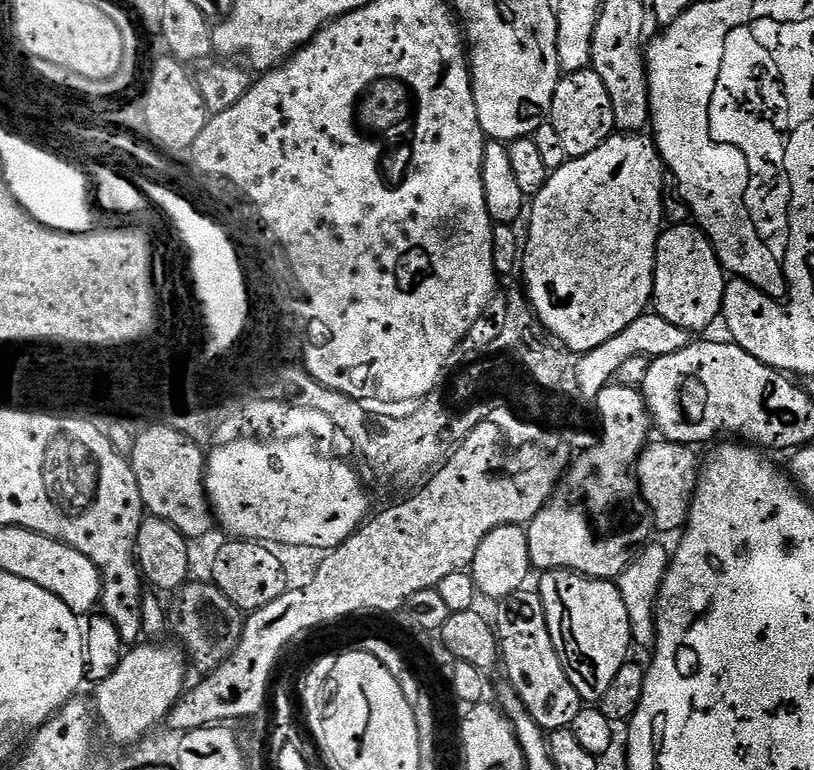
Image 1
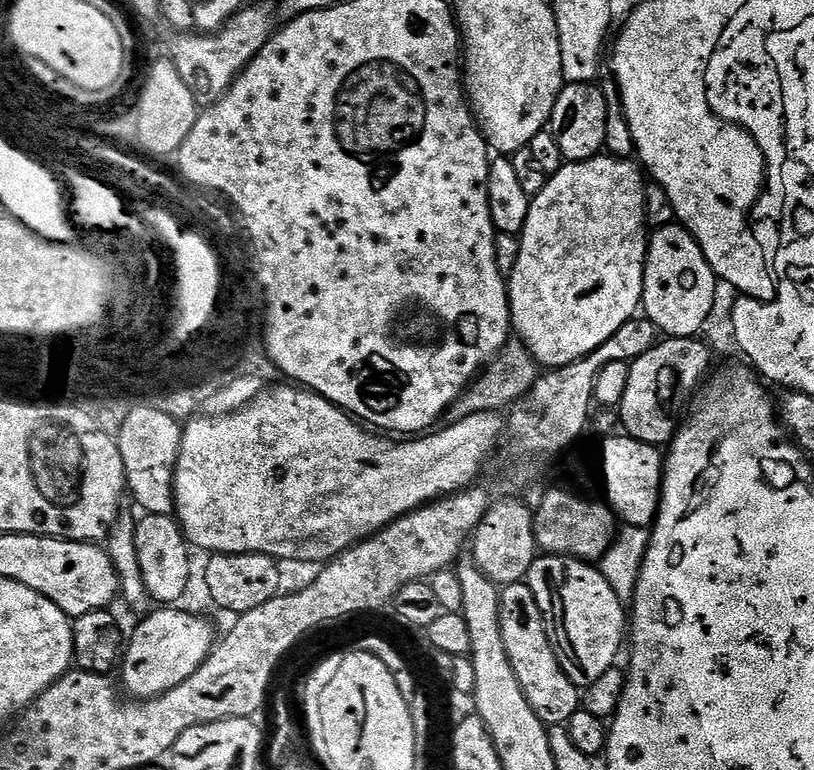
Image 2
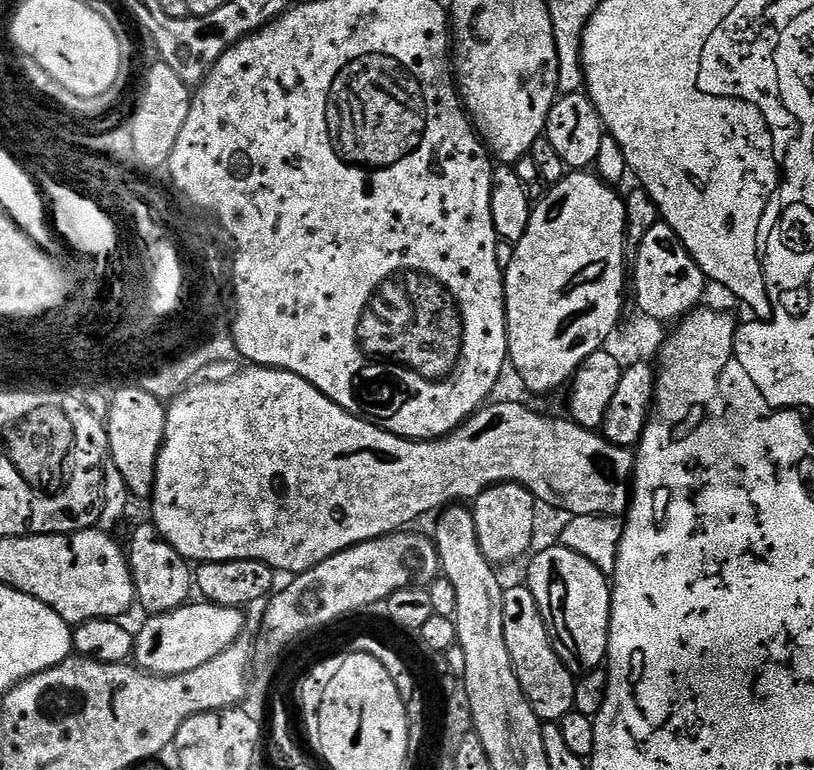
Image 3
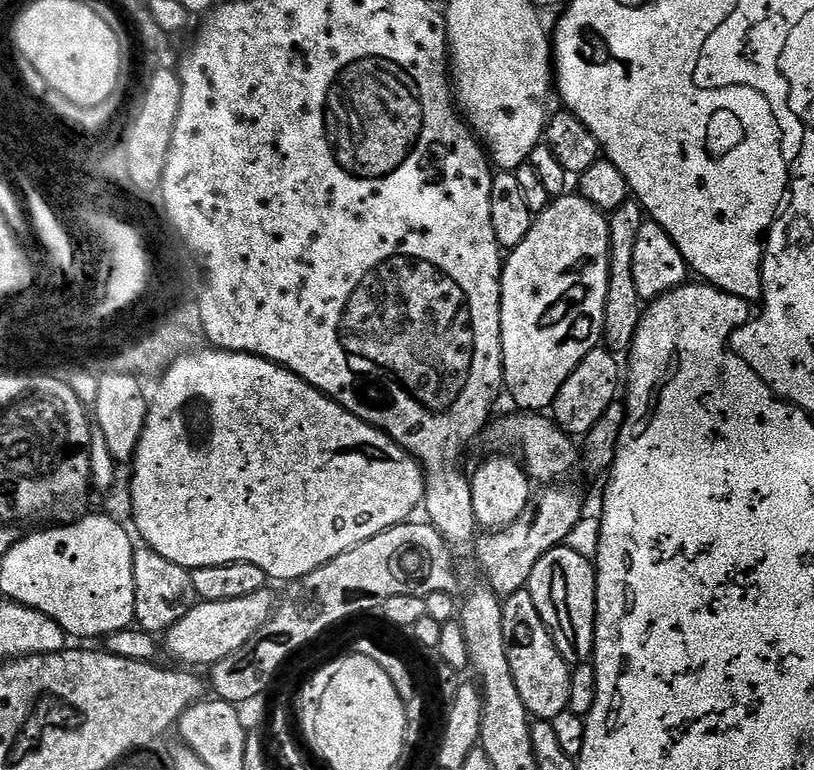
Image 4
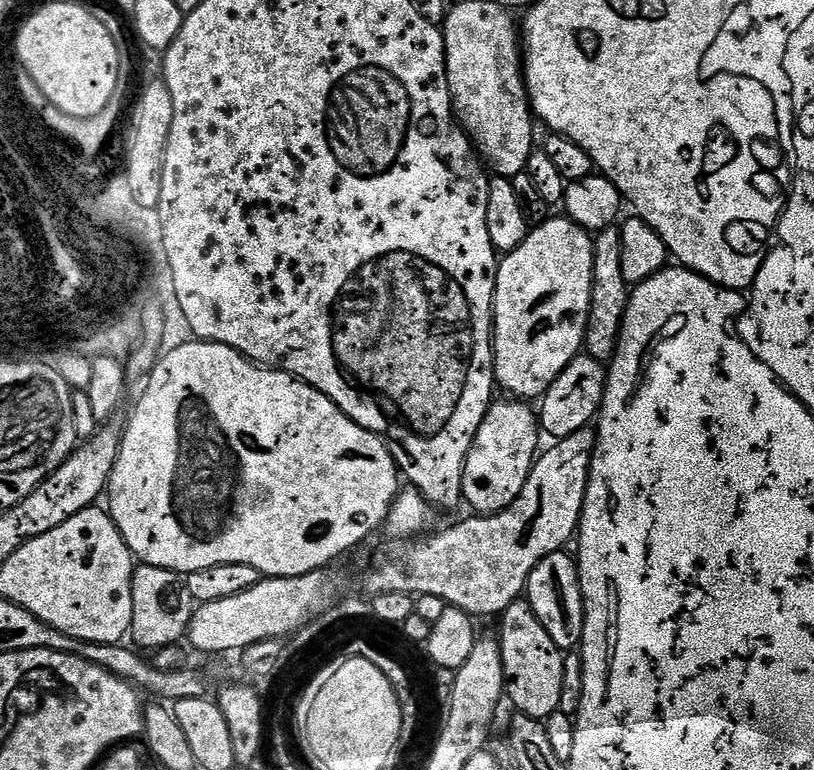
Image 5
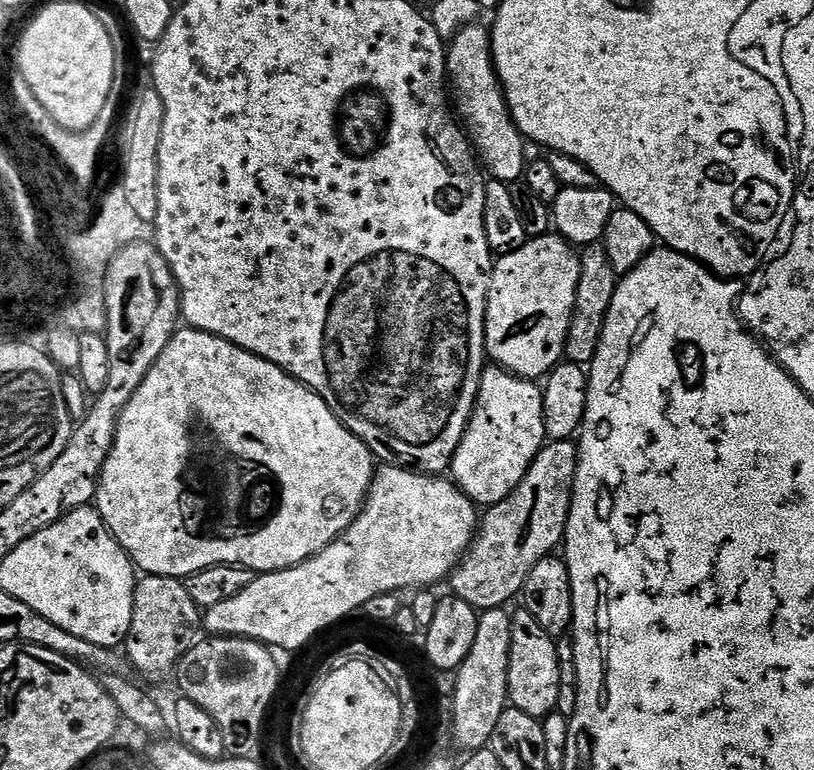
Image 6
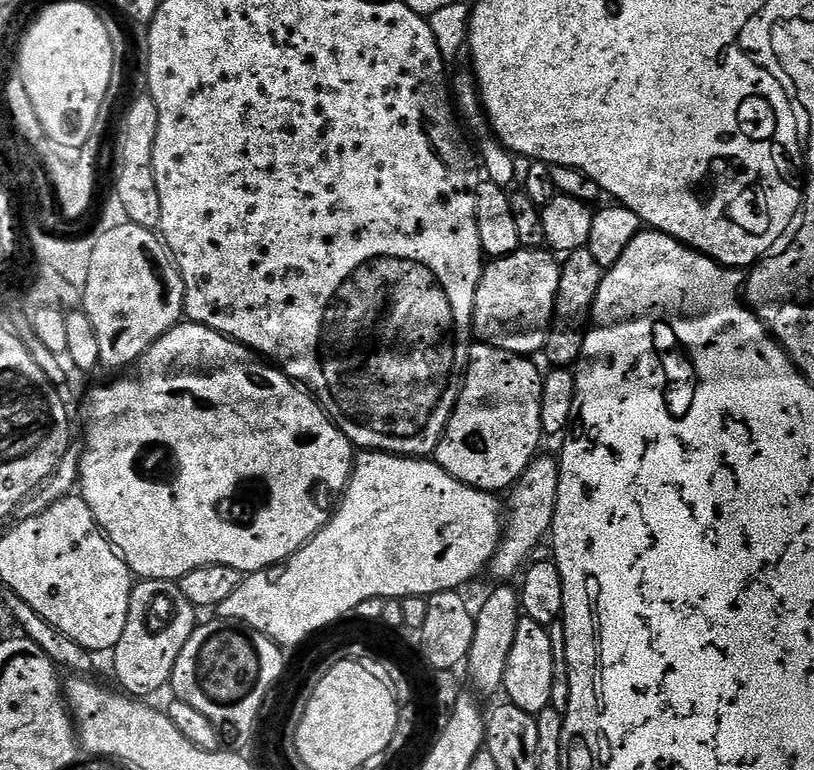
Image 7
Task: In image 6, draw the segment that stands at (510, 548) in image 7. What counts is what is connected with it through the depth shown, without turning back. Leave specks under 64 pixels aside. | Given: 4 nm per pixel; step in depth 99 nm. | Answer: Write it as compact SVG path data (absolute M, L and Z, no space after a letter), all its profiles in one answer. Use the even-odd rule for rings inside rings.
M554 440L545 443L544 447L540 449L540 452L534 458L534 462L526 470L526 474L522 478L522 482L518 482L518 486L510 493L506 498L502 498L502 502L491 505L487 509L488 512L483 513L482 519L478 524L478 531L473 539L471 548L464 553L463 560L456 565L454 571L450 576L450 582L452 582L452 588L450 588L451 595L462 598L466 602L470 602L470 606L474 606L478 610L485 610L488 608L504 608L508 603L507 600L512 600L521 595L524 591L524 583L526 578L530 574L530 570L534 570L534 566L538 566L538 562L549 559L553 555L552 552L561 547L564 531L566 530L566 522L568 521L568 515L570 514L570 502L572 501L572 487L574 486L574 474L576 473L576 444L572 440Z

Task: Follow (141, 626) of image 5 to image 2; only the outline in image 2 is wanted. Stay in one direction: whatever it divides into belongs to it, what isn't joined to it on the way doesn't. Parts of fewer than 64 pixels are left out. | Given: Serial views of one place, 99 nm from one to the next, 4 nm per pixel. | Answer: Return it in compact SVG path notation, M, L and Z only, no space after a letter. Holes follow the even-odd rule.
M144 514L136 520L134 546L137 547L138 567L153 601L160 606L176 606L188 592L192 580L192 552L187 536L175 515Z

